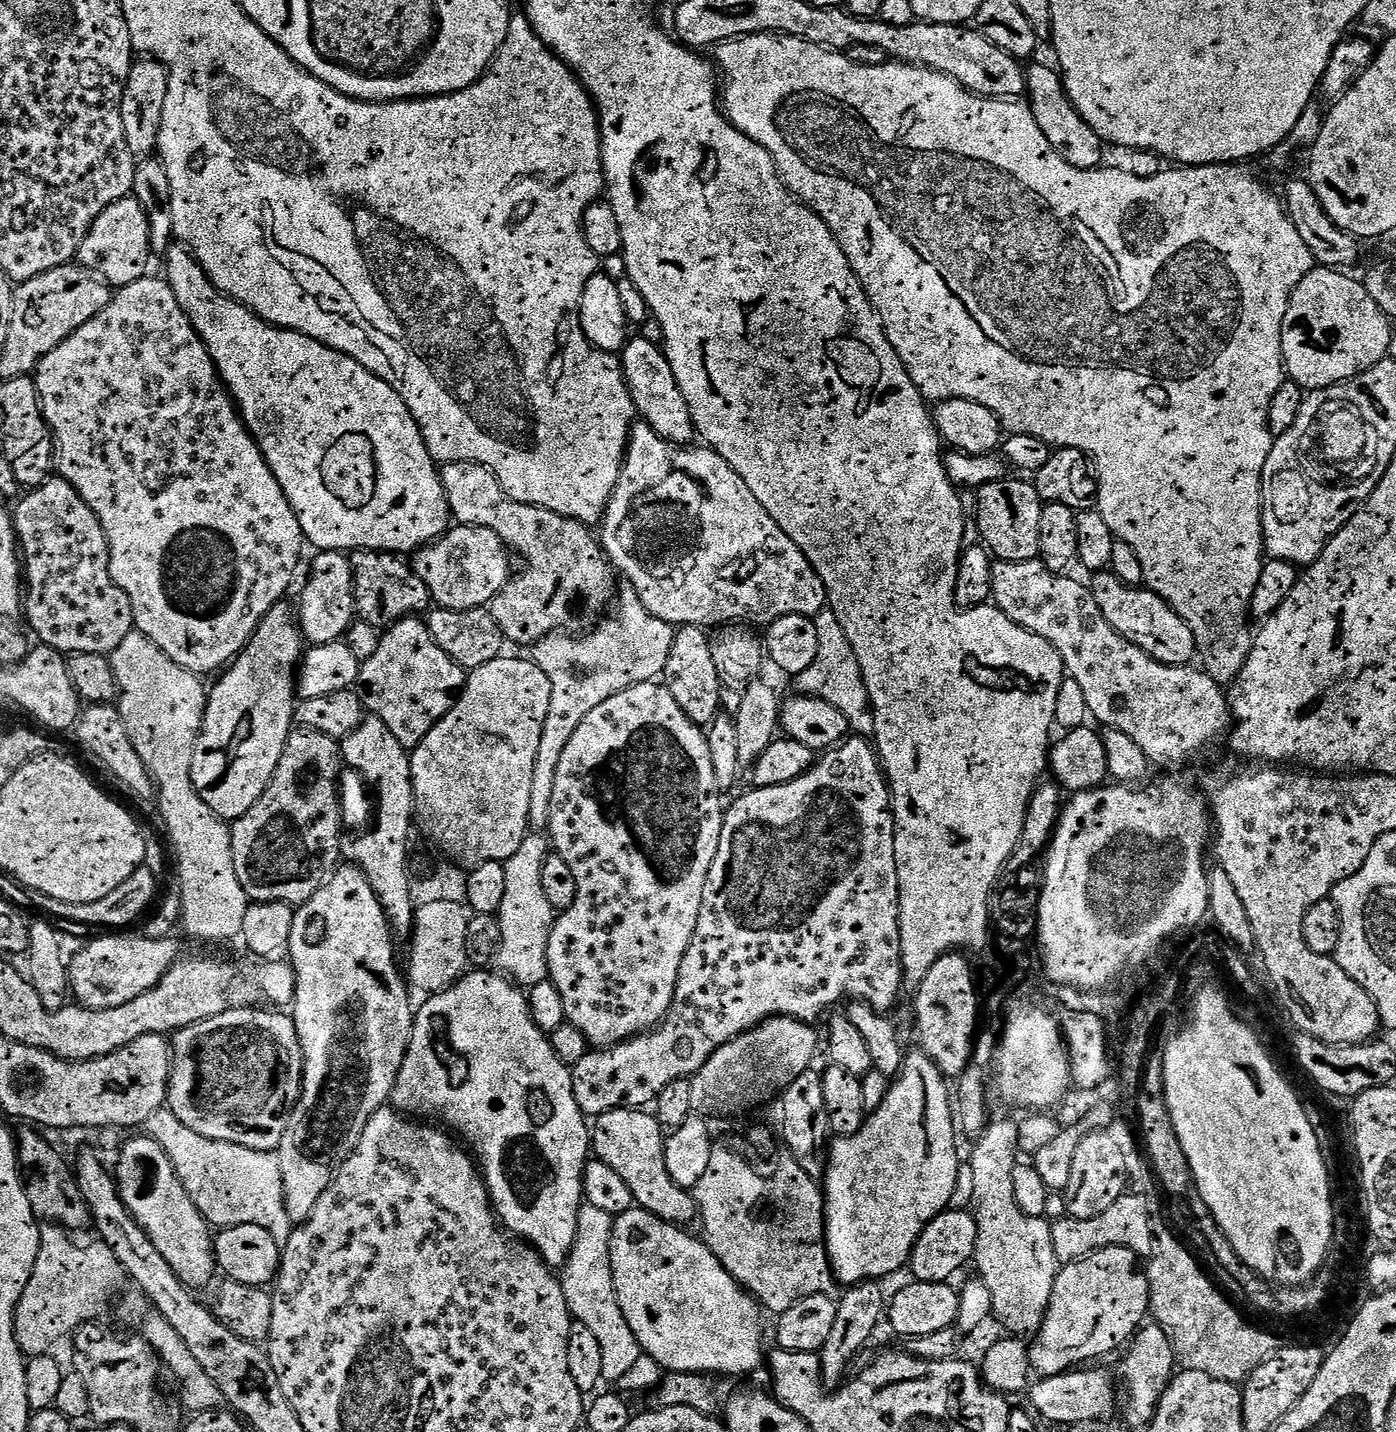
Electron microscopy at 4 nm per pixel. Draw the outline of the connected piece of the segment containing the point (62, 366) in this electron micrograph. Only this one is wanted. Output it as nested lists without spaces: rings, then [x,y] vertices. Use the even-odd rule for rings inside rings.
[[[149,274],[144,279],[134,282],[126,288],[119,289],[113,295],[112,305],[109,308],[102,310],[102,314],[98,314],[86,326],[78,329],[69,340],[62,342],[62,346],[58,346],[46,356],[34,373],[34,381],[37,394],[40,396],[40,406],[44,412],[44,418],[51,431],[51,439],[54,441],[54,445],[56,444],[56,454],[60,458],[59,475],[67,480],[69,484],[72,484],[74,490],[78,490],[80,497],[88,503],[90,510],[94,510],[94,514],[98,514],[98,522],[102,522],[102,530],[106,530],[106,538],[110,546],[110,574],[114,578],[116,585],[130,598],[136,618],[135,627],[146,638],[150,638],[150,642],[154,642],[154,646],[161,648],[166,654],[166,658],[170,658],[187,672],[205,674],[204,672],[217,671],[216,673],[219,673],[225,666],[231,665],[232,661],[244,651],[244,647],[252,641],[252,635],[258,630],[260,623],[270,614],[270,610],[281,603],[285,599],[284,595],[291,590],[292,583],[295,582],[296,575],[300,572],[300,559],[304,556],[306,541],[302,526],[298,522],[298,514],[294,514],[286,494],[282,494],[282,486],[278,486],[278,478],[274,478],[262,450],[257,446],[254,437],[248,433],[248,428],[240,416],[240,410],[236,407],[232,395],[229,394],[228,387],[224,385],[224,379],[220,377],[220,371],[216,369],[215,362],[210,358],[208,348],[190,322],[186,310],[182,310],[182,306],[178,306],[178,298],[174,298],[174,290],[168,284],[167,279],[155,280],[154,276]]]

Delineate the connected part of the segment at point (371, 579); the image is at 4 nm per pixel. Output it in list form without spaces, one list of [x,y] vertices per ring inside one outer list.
[[[367,550],[351,553],[350,559],[354,574],[356,615],[361,621],[364,619],[370,627],[387,630],[399,620],[415,617],[429,607],[430,597],[426,586],[407,559],[390,552]]]

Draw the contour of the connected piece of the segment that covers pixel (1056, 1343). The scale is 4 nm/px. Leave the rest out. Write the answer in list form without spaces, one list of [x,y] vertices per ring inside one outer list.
[[[1106,1248],[1076,1263],[1065,1264],[1056,1273],[1048,1313],[1044,1316],[1040,1331],[1035,1333],[1033,1340],[1036,1341],[1028,1348],[1031,1371],[1035,1375],[1037,1372],[1040,1378],[1062,1376],[1089,1362],[1096,1362],[1099,1356],[1119,1353],[1140,1331],[1145,1323],[1144,1315],[1147,1317],[1149,1312],[1148,1278],[1141,1261],[1130,1249]]]

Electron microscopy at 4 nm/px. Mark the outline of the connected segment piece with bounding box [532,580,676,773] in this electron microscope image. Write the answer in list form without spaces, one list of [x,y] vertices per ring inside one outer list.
[[[619,581],[617,591],[618,611],[603,617],[589,631],[578,635],[549,634],[532,648],[533,663],[546,674],[551,684],[550,714],[542,734],[546,771],[556,772],[562,750],[586,714],[634,685],[659,679],[659,675],[667,671],[675,629],[646,610],[633,583]]]

